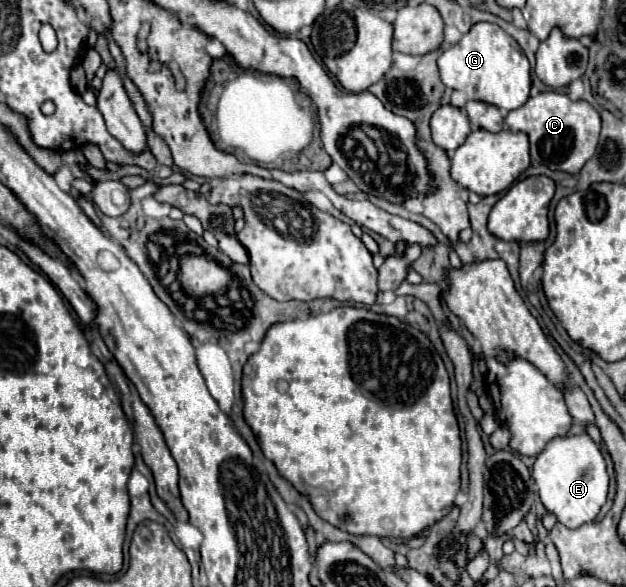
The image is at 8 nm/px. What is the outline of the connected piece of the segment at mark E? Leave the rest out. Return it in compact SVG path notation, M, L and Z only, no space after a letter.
M587 434L553 438L537 456L531 474L539 488L543 506L567 528L579 528L595 520L607 500L609 476L605 470L605 460Z

